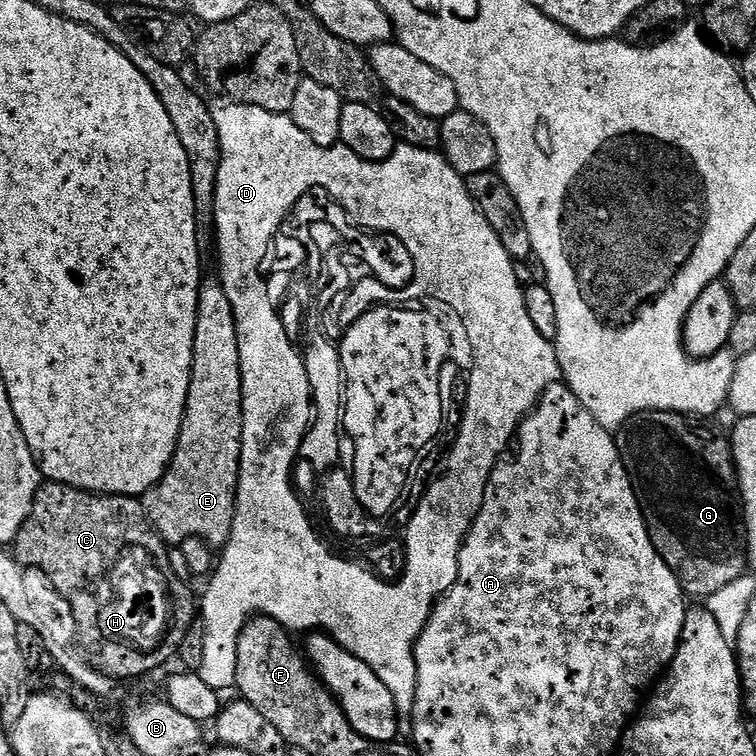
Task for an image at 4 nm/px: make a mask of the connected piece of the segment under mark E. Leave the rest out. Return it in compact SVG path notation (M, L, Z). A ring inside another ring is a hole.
M205 279L200 286L198 318L194 330L194 358L190 374L190 394L186 398L186 410L182 418L182 430L178 434L176 449L170 466L160 483L142 497L144 511L161 540L178 546L186 538L198 538L213 546L228 543L236 509L236 491L240 481L240 455L242 454L242 430L244 429L244 399L242 398L242 370L238 350L238 326L234 318L234 306L226 298L226 290L219 279Z

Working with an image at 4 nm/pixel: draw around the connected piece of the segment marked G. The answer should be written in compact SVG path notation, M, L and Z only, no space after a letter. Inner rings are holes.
M640 412L637 416L631 416L621 426L616 436L616 445L620 448L620 457L626 466L628 476L636 486L636 497L648 527L650 542L654 542L654 550L658 550L662 562L666 562L666 566L670 566L670 570L674 570L674 574L678 578L680 585L683 586L685 593L689 597L701 596L701 598L707 598L717 593L718 590L722 589L722 586L727 586L734 579L745 575L750 568L748 562L748 541L742 535L740 482L736 479L736 464L732 461L732 441L727 431L721 431L715 426L707 428L704 424L707 423L697 422L695 419L678 412Z

